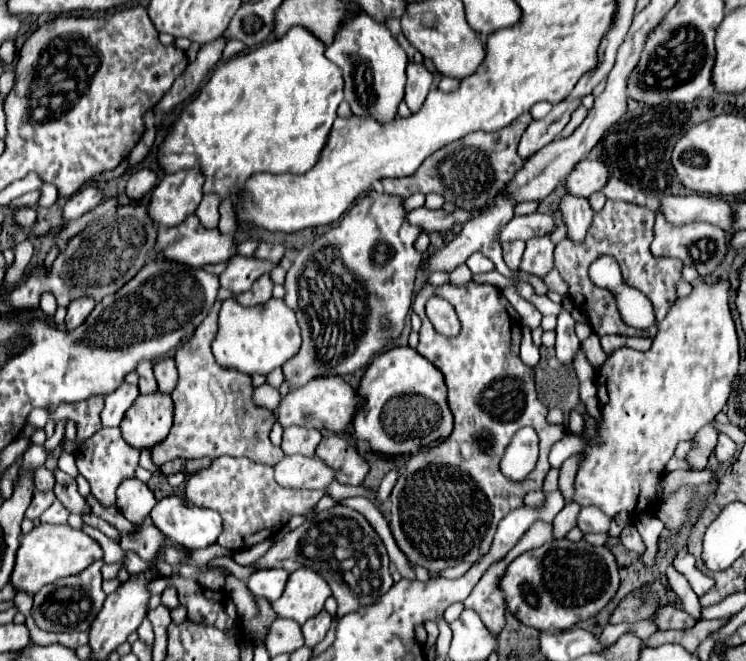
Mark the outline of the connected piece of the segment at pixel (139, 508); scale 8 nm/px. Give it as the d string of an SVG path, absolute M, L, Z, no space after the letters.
M127 478L117 488L117 510L133 524L143 524L155 504L153 492L137 478Z

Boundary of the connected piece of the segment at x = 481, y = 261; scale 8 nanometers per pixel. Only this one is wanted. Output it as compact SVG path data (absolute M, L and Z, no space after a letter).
M475 254L467 260L467 266L473 274L479 274L479 272L491 272L495 270L495 264L491 260L487 260L487 256L481 256L481 254Z

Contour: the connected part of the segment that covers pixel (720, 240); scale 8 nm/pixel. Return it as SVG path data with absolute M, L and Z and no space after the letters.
M657 214L657 220L655 220L655 240L651 244L651 252L655 256L679 258L679 260L683 260L683 264L695 266L701 276L709 276L725 260L727 250L729 248L727 248L725 232L719 226L707 224L707 222L695 222L695 224L687 224L687 226L681 226L679 228L679 226L667 224L663 220L663 216Z

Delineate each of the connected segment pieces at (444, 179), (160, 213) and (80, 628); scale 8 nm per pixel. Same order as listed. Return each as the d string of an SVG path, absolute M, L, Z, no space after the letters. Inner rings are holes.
M525 112L519 118L515 118L507 128L501 128L499 132L467 134L461 140L431 154L415 174L405 178L383 178L381 180L383 188L387 194L399 194L405 198L415 192L423 192L423 194L435 192L459 208L475 210L483 206L487 200L495 198L499 190L505 186L505 182L509 182L515 176L515 172L523 168L523 160L517 154L517 144L531 120L533 120L531 114ZM489 166L493 172L489 172Z
M185 168L175 174L165 174L153 190L149 216L159 226L177 226L193 214L203 198L205 176L201 168Z
M97 560L97 564L91 564L91 568L79 576L43 586L33 596L33 618L37 626L47 632L85 632L91 626L91 620L95 620L99 614L105 600L105 592L101 590L101 566L103 560Z

